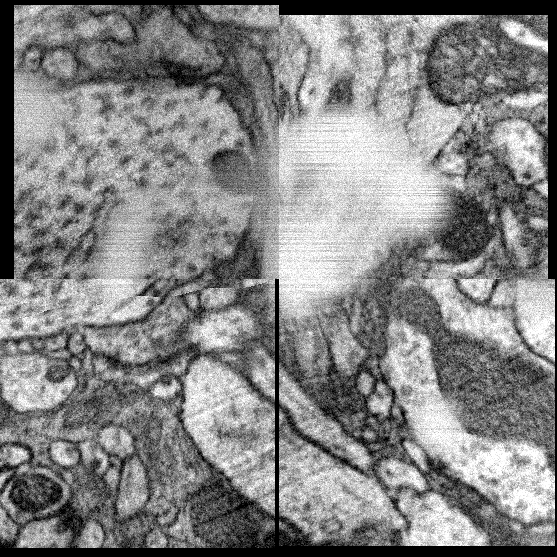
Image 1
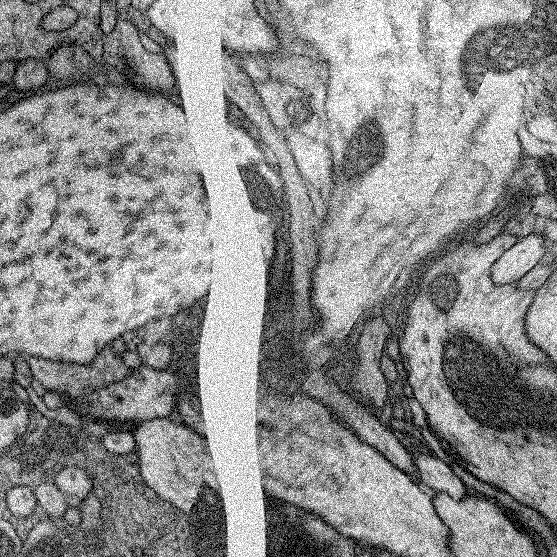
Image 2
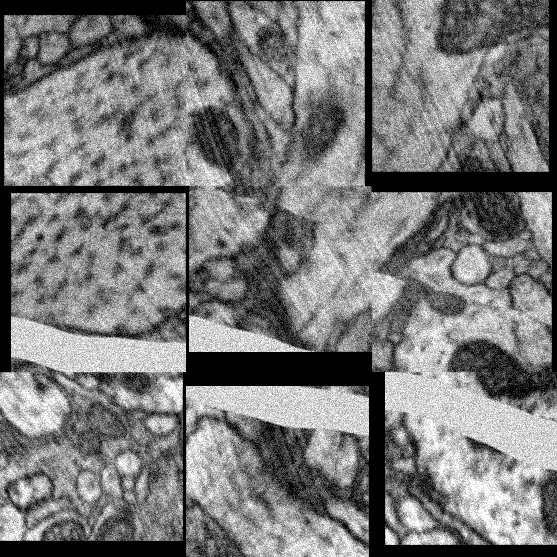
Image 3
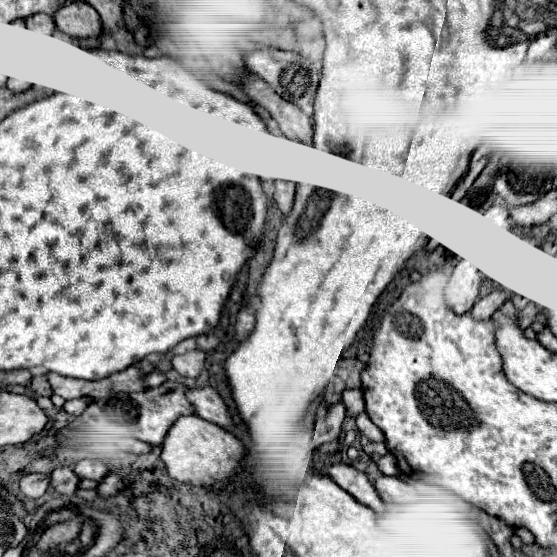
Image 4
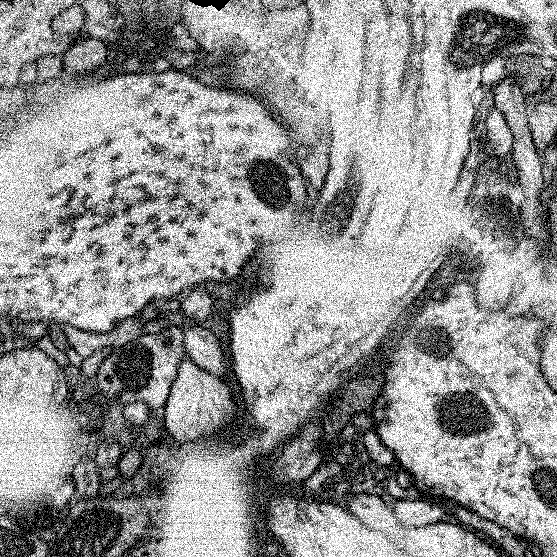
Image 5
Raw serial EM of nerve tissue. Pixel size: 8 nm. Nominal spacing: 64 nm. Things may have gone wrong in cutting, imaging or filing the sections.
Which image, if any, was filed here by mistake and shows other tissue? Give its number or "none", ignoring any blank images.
none

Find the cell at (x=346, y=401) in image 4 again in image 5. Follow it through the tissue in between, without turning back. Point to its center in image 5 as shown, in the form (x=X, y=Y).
(x=363, y=422)

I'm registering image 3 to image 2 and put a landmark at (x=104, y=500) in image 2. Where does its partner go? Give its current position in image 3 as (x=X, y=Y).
(x=152, y=485)

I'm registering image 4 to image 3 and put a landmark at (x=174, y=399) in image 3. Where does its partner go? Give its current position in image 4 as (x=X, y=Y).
(x=157, y=427)

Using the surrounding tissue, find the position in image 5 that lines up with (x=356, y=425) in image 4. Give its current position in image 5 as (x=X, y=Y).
(x=363, y=446)

